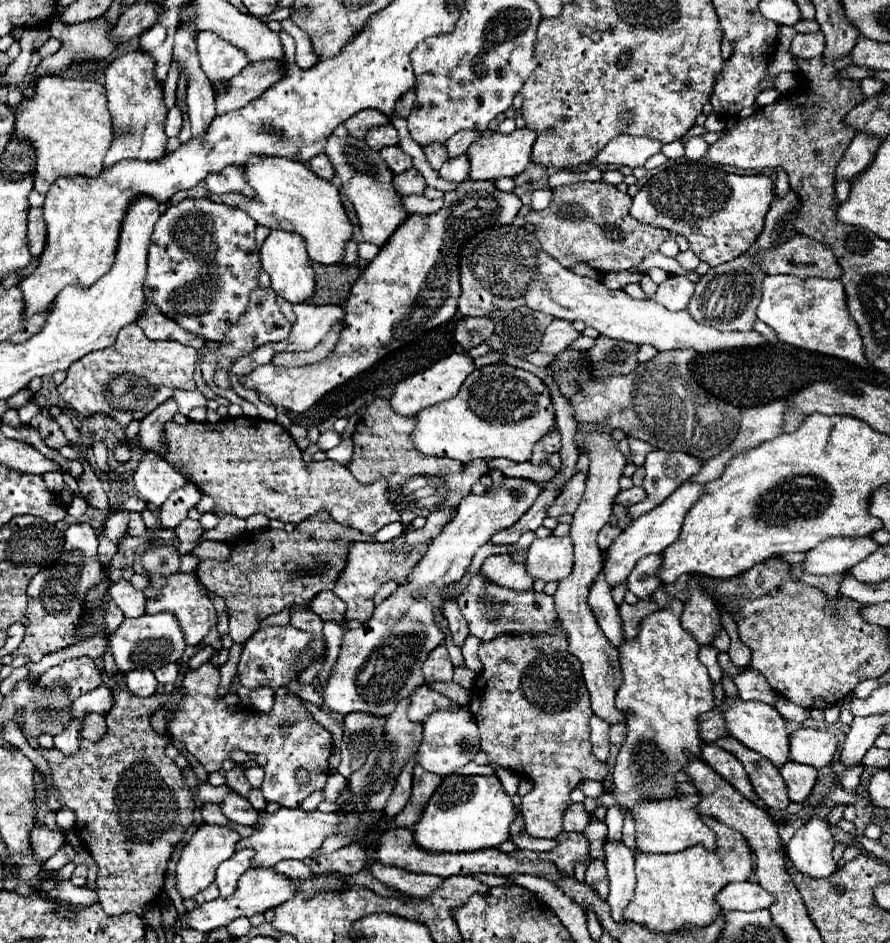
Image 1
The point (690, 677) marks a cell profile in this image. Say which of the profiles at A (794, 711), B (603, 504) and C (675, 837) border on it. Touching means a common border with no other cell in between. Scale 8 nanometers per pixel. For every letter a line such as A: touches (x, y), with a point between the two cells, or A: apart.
A: apart
B: touches (619, 687)
C: touches (653, 799)

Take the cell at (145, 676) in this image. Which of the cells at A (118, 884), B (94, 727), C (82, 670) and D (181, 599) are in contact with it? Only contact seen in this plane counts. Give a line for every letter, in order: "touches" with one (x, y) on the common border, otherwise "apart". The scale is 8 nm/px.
A: touches (136, 694)
B: apart
C: apart
D: apart

